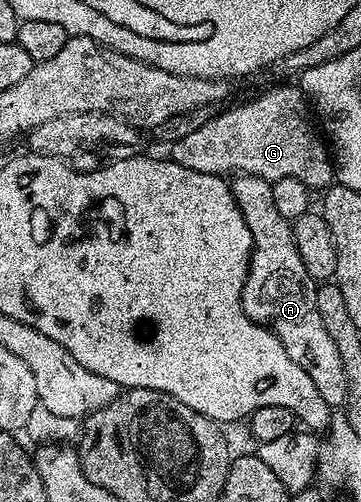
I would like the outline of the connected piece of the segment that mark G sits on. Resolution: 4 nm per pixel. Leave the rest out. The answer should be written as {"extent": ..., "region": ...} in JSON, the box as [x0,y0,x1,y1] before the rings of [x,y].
{"extent":[170,84,336,191],"region":[[[283,84],[275,85],[273,90],[240,106],[228,105],[223,108],[228,110],[220,114],[218,111],[208,122],[201,124],[197,132],[189,132],[189,136],[170,143],[171,161],[193,168],[193,172],[220,176],[252,174],[270,183],[292,177],[301,180],[312,191],[326,191],[336,181],[328,143],[321,137],[309,103],[298,85],[279,85]]]}

